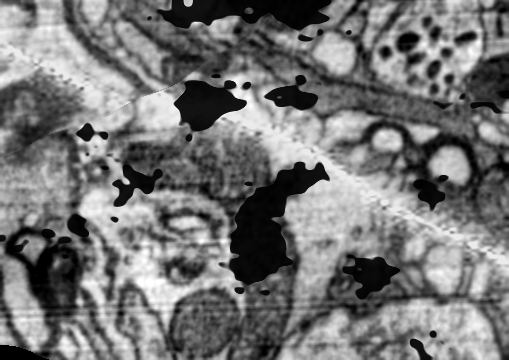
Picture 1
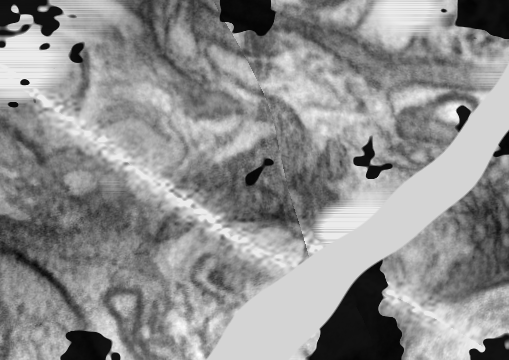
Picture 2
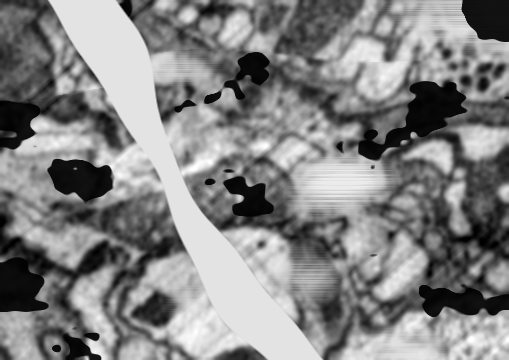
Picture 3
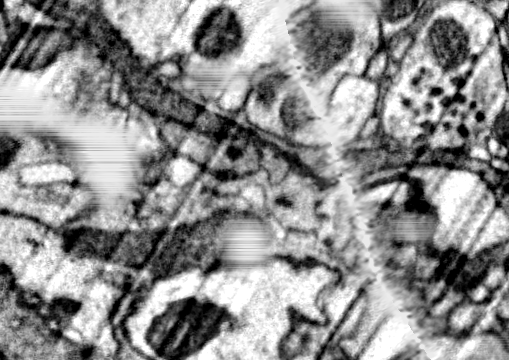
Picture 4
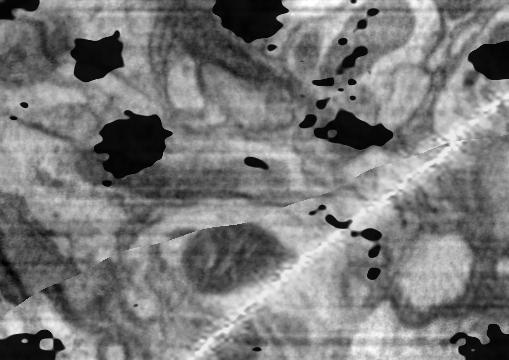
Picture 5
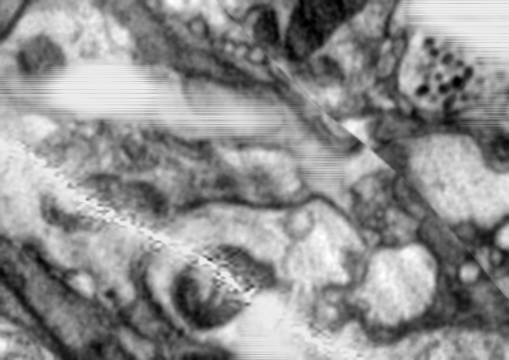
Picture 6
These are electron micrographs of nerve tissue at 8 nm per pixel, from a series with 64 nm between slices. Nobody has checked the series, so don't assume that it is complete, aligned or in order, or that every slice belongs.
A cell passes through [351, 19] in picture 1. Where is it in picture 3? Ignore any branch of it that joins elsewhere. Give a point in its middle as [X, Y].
[385, 27]

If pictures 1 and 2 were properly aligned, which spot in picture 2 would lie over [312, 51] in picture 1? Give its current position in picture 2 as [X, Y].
[362, 23]

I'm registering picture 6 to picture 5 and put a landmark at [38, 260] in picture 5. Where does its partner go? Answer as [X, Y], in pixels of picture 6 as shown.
[62, 300]

